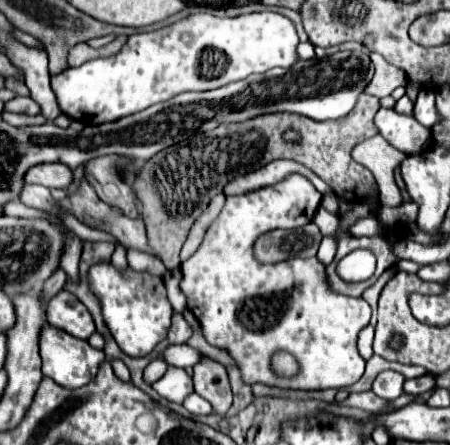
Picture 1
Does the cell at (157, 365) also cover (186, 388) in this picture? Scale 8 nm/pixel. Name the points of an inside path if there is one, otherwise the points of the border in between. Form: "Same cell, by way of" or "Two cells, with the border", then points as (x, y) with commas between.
Two cells, with the border (152, 386), (152, 383), (155, 383), (156, 381), (158, 381), (158, 379), (161, 379), (164, 376), (164, 373), (166, 373), (167, 368), (169, 366)

